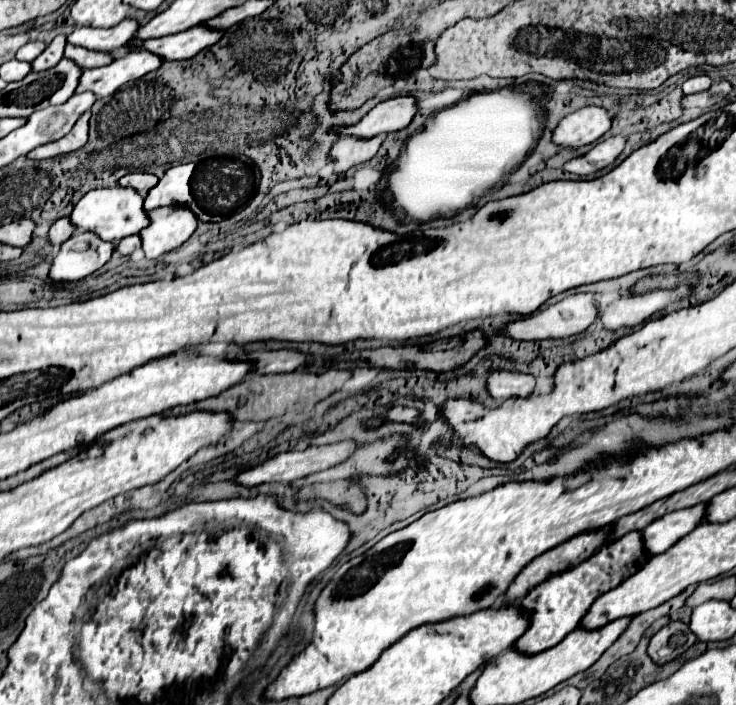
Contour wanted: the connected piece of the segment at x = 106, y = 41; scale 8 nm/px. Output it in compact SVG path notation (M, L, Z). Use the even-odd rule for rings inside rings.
M125 19L115 27L109 29L93 29L93 27L79 27L73 33L67 35L67 41L71 45L79 45L91 51L113 51L123 47L133 33L137 31L137 21Z

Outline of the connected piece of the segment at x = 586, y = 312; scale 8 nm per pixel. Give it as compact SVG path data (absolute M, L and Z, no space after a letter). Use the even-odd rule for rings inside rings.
M577 293L577 295L569 295L563 301L559 301L557 305L547 307L545 311L539 311L535 317L529 319L521 319L515 321L511 325L505 327L505 333L515 337L515 339L563 339L563 337L571 337L575 333L583 333L599 315L599 305L595 301L593 293Z

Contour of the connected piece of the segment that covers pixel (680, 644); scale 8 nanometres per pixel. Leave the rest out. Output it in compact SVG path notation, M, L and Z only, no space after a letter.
M673 621L651 637L647 653L653 659L653 663L661 667L661 665L667 665L673 659L681 657L695 641L697 641L697 637L689 629L689 625L685 625L681 621Z

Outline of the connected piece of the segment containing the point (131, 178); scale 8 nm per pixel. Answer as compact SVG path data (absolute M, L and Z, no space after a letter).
M129 173L129 175L123 175L121 179L119 179L119 185L121 187L131 187L131 189L135 189L137 193L141 193L141 195L145 195L151 187L155 187L157 185L157 177L155 175L149 175L149 173Z

